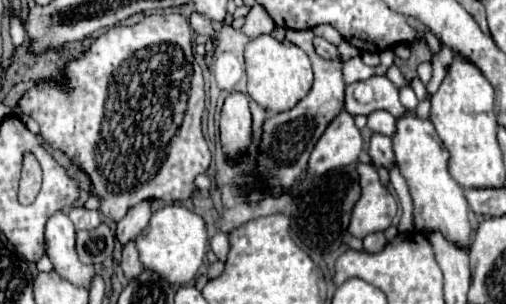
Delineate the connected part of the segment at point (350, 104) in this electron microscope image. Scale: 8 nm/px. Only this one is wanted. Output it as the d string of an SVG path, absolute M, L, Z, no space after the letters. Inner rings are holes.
M372 75L366 81L358 81L346 87L344 107L352 115L370 115L372 111L386 109L396 119L406 115L406 109L398 99L398 87L386 75Z

